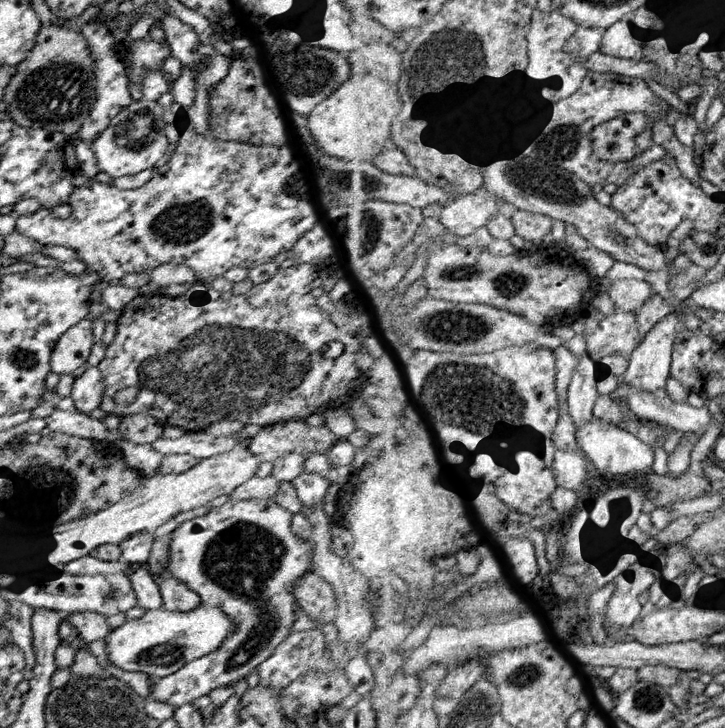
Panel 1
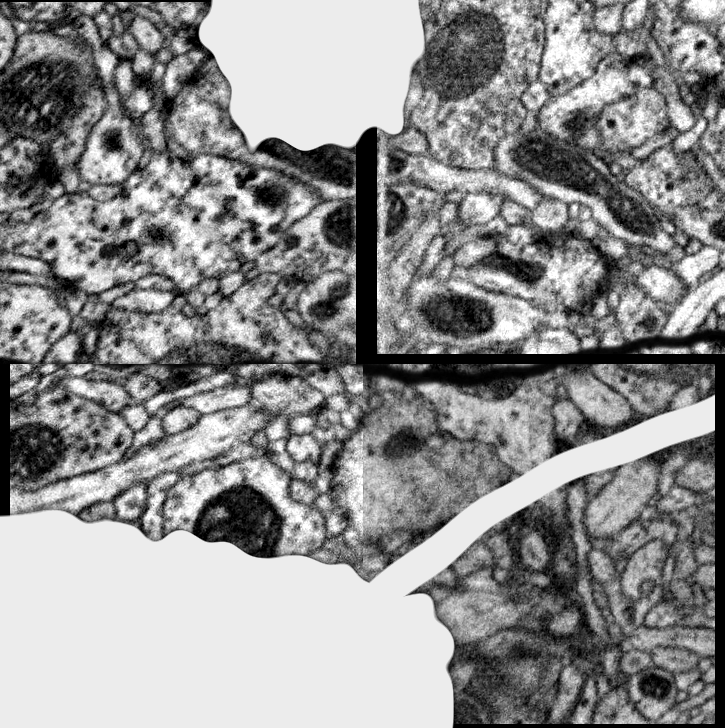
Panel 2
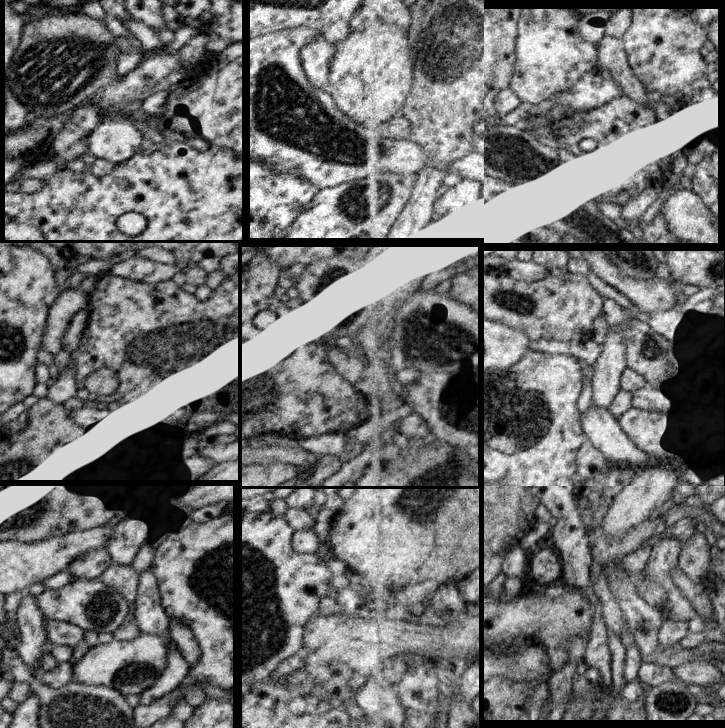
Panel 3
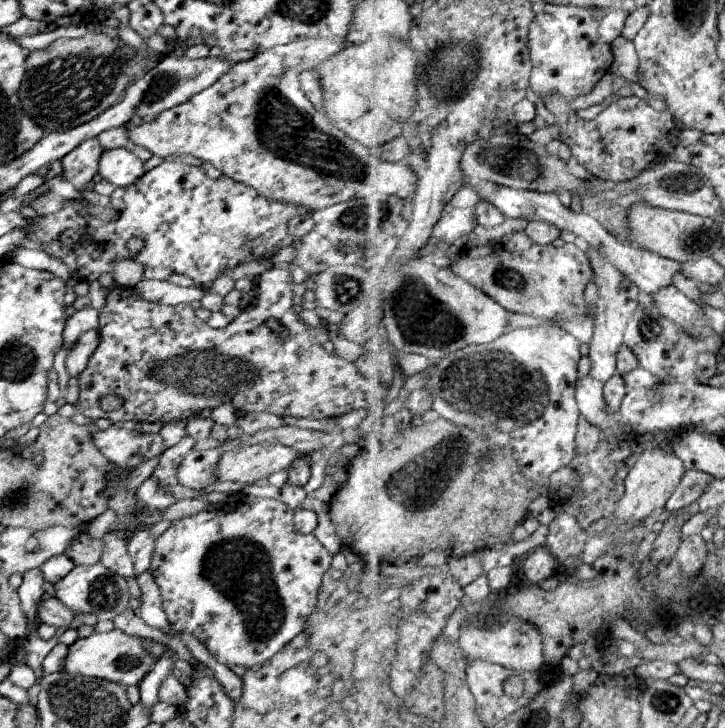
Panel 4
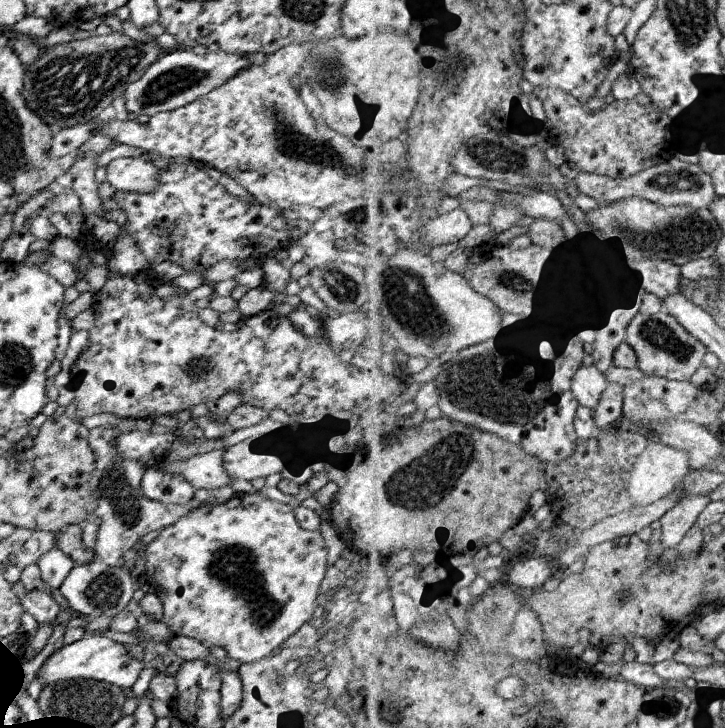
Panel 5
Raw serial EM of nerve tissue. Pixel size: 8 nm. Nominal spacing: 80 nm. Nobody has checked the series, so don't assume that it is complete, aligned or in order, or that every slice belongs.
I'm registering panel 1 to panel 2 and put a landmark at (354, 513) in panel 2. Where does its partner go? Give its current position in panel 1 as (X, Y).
(363, 542)

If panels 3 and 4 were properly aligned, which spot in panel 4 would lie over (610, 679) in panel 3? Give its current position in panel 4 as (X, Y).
(603, 673)

